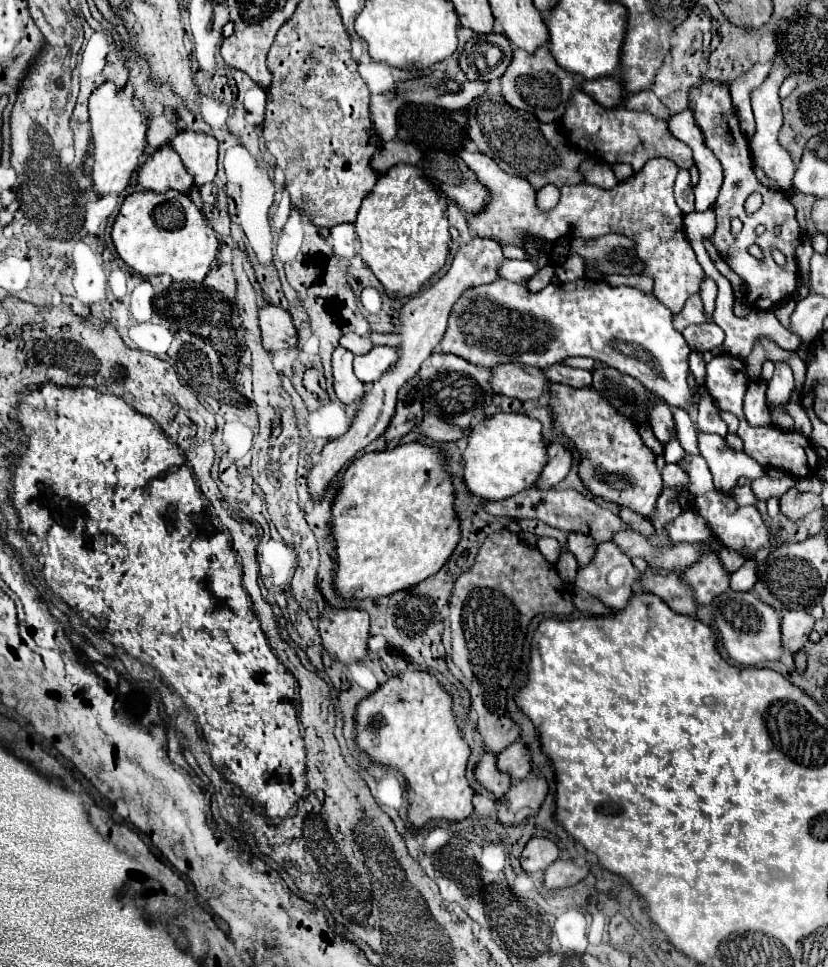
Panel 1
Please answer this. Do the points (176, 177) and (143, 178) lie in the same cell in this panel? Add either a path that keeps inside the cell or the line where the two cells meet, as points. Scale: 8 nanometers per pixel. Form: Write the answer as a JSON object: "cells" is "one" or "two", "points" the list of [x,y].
{"cells":"one","points":[[159,178]]}

